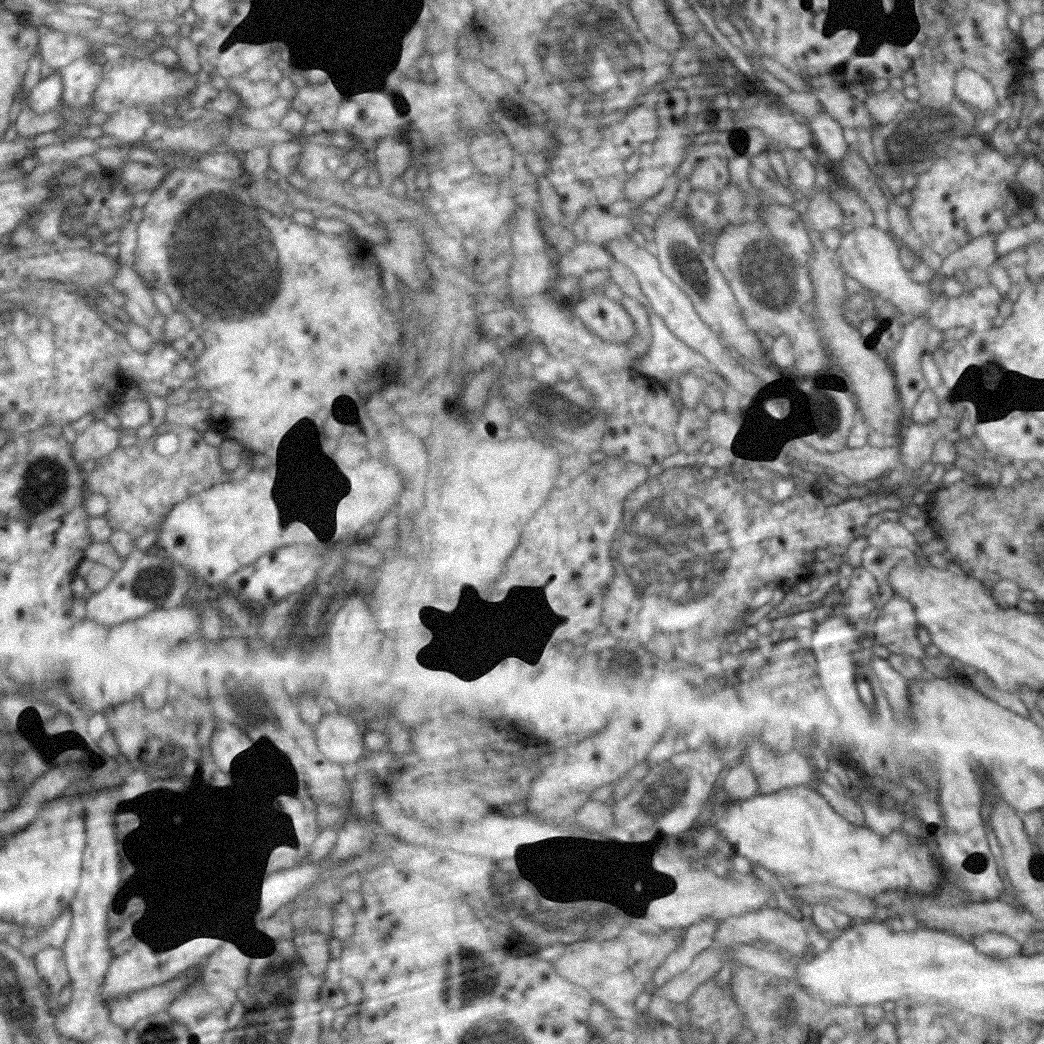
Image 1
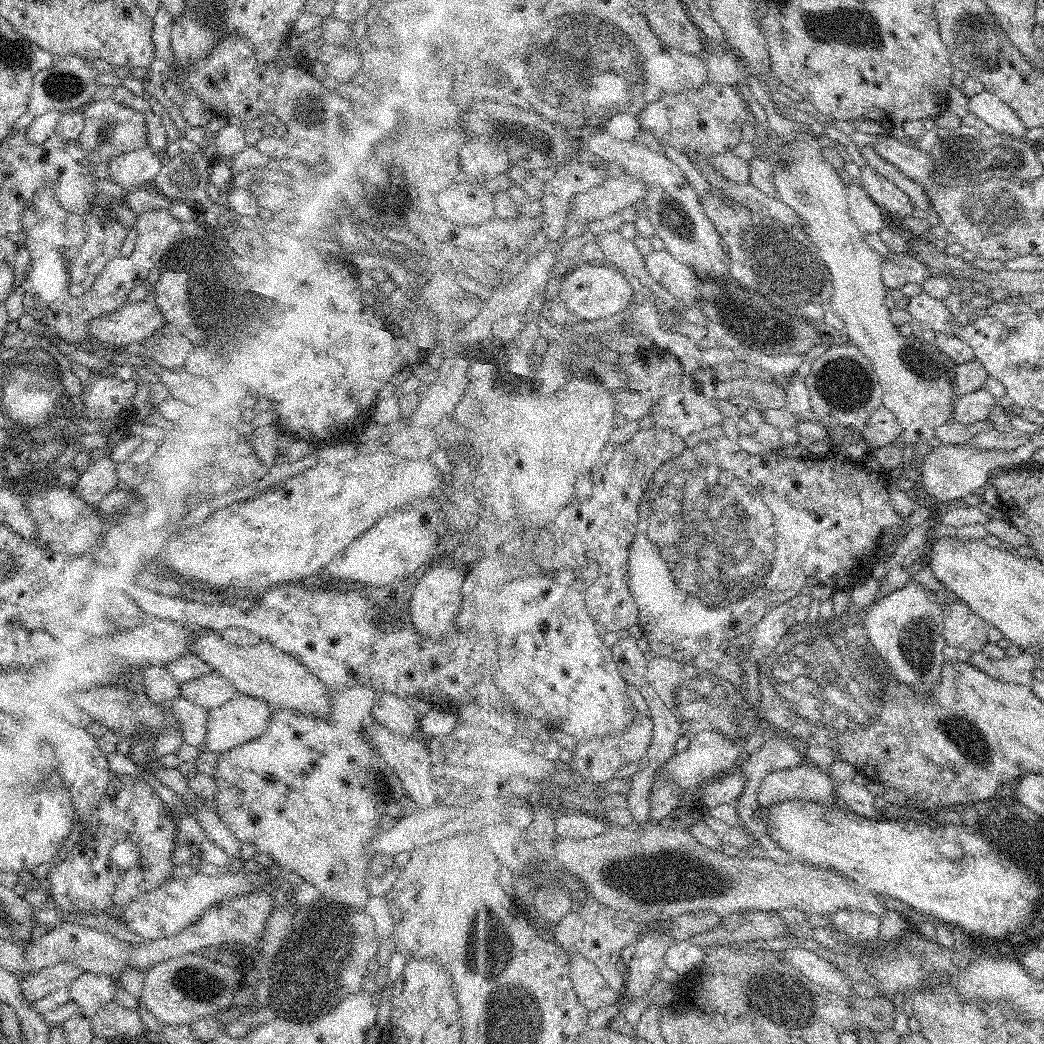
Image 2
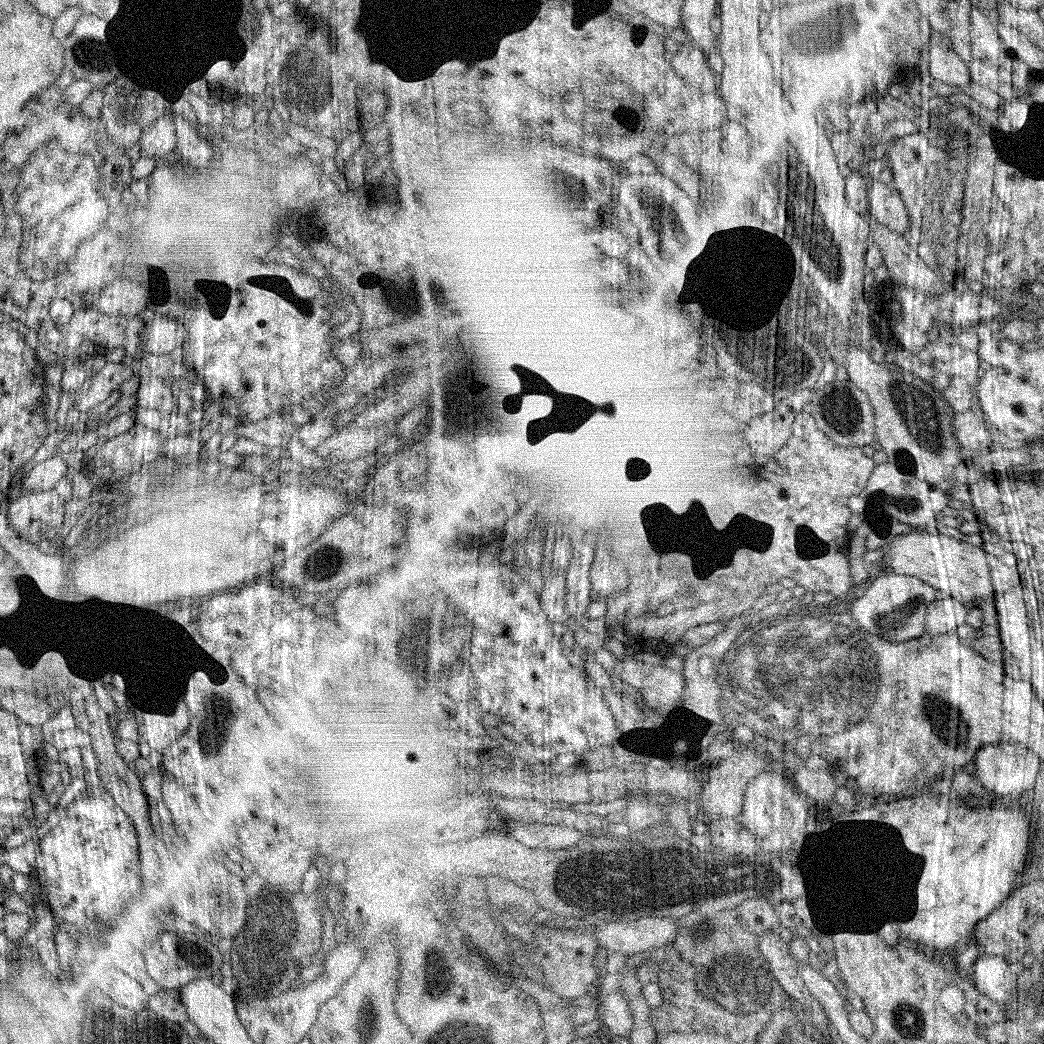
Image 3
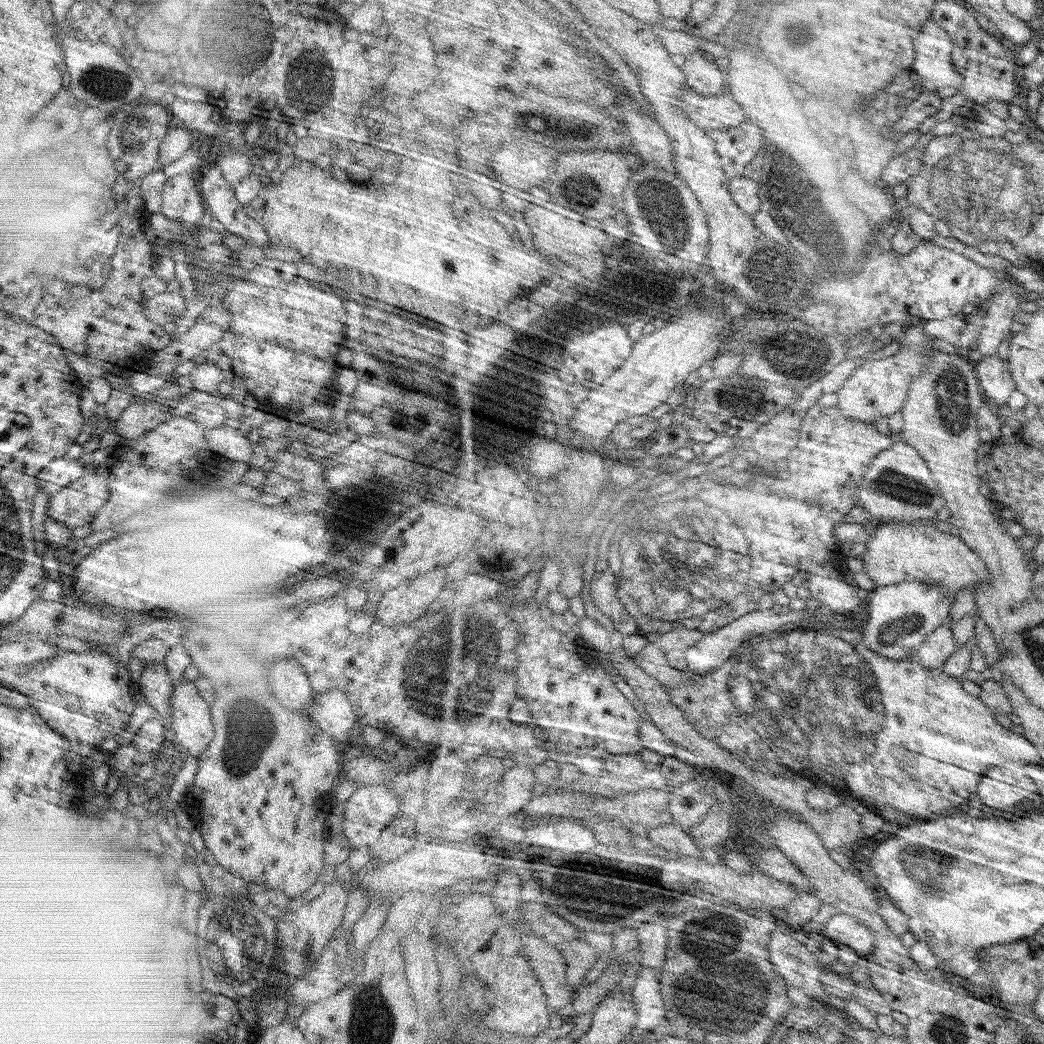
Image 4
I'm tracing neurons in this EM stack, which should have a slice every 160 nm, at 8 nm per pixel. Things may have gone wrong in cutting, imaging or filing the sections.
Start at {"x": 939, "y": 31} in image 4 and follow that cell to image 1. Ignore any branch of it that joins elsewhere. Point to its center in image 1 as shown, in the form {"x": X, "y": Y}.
{"x": 974, "y": 87}

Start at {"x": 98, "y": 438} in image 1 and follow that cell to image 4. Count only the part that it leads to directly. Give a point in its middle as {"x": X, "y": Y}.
{"x": 62, "y": 472}

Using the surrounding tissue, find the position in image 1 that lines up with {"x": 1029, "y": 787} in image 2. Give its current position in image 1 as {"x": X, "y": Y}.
{"x": 983, "y": 780}

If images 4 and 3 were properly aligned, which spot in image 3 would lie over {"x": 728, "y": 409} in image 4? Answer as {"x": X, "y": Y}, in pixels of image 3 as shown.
{"x": 729, "y": 401}

